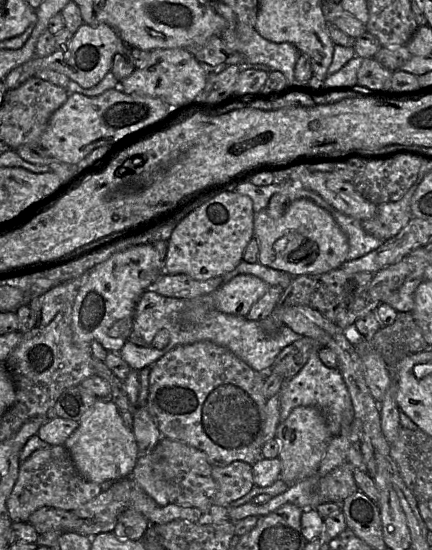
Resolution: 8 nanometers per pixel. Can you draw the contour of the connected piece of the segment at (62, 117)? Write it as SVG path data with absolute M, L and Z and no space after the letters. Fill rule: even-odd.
M120 83L115 88L109 89L96 97L87 97L79 93L69 94L66 102L50 117L48 125L41 136L40 148L48 156L63 163L79 165L96 148L108 146L107 149L109 149L135 133L168 119L176 108L171 108L159 98L125 94L120 91Z

